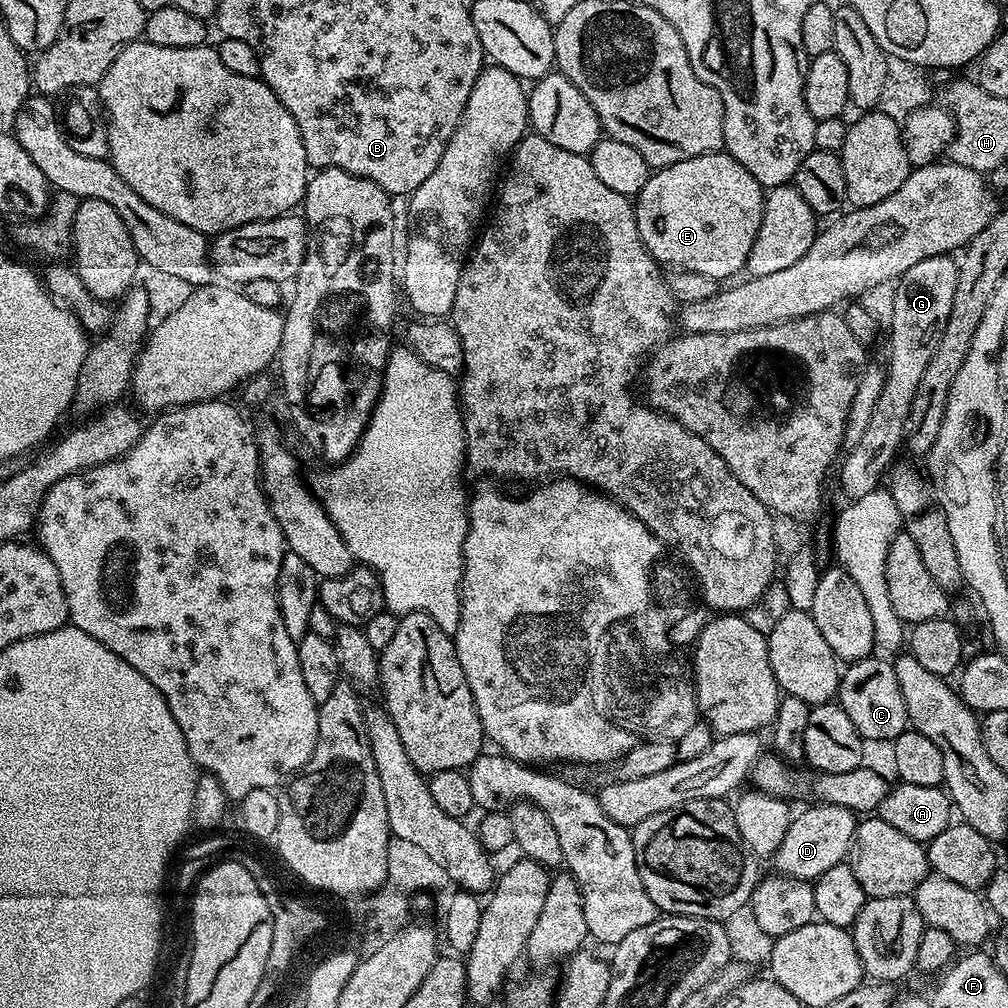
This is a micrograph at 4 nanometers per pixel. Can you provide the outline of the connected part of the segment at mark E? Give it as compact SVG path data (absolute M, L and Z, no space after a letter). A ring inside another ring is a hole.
M727 151L686 158L669 168L655 169L639 196L635 197L638 234L657 265L673 264L673 269L706 274L717 282L724 282L727 276L745 271L750 246L754 246L758 226L762 226L765 195L765 189L760 187L754 174L750 174L750 170L746 170L746 166L739 164Z

